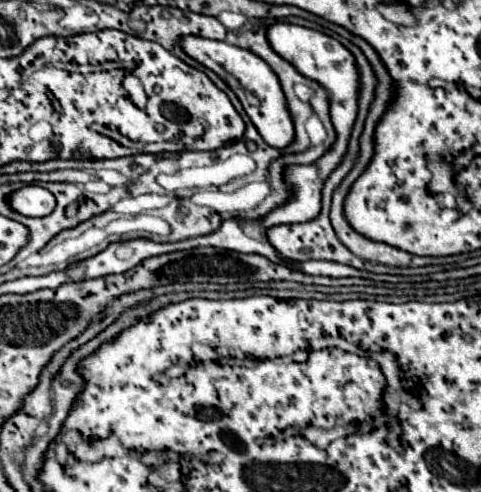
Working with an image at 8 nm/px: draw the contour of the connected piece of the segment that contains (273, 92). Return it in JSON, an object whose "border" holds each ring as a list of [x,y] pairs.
{"border":[[[197,35],[179,37],[179,45],[191,59],[195,59],[203,67],[215,71],[231,87],[231,91],[243,103],[245,113],[249,115],[249,119],[253,121],[253,125],[257,127],[259,135],[263,137],[263,141],[267,145],[283,149],[293,141],[293,137],[295,137],[293,121],[291,121],[287,105],[285,105],[285,95],[281,91],[277,75],[269,69],[269,65],[263,59],[259,59],[255,53],[251,53],[247,49],[229,45],[225,41],[203,39]]]}

